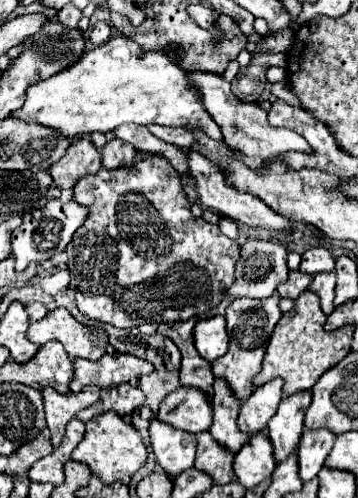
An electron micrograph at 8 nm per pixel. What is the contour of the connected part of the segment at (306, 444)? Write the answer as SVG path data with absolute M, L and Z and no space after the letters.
M304 430L298 446L298 466L302 482L310 482L324 466L326 456L334 446L336 436L330 430Z

